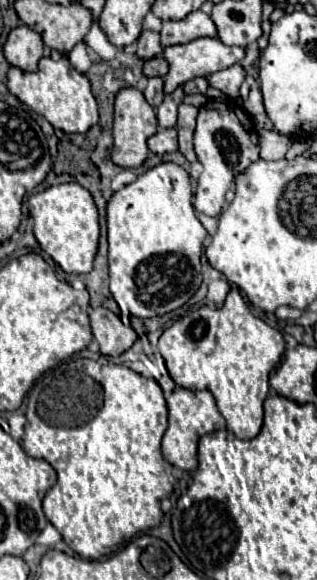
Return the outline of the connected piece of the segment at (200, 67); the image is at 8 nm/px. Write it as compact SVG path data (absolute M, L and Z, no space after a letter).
M199 37L183 45L171 45L163 57L169 61L169 73L165 79L165 93L173 93L175 87L185 85L197 77L209 77L215 71L227 69L245 57L243 47L227 47L215 37Z

